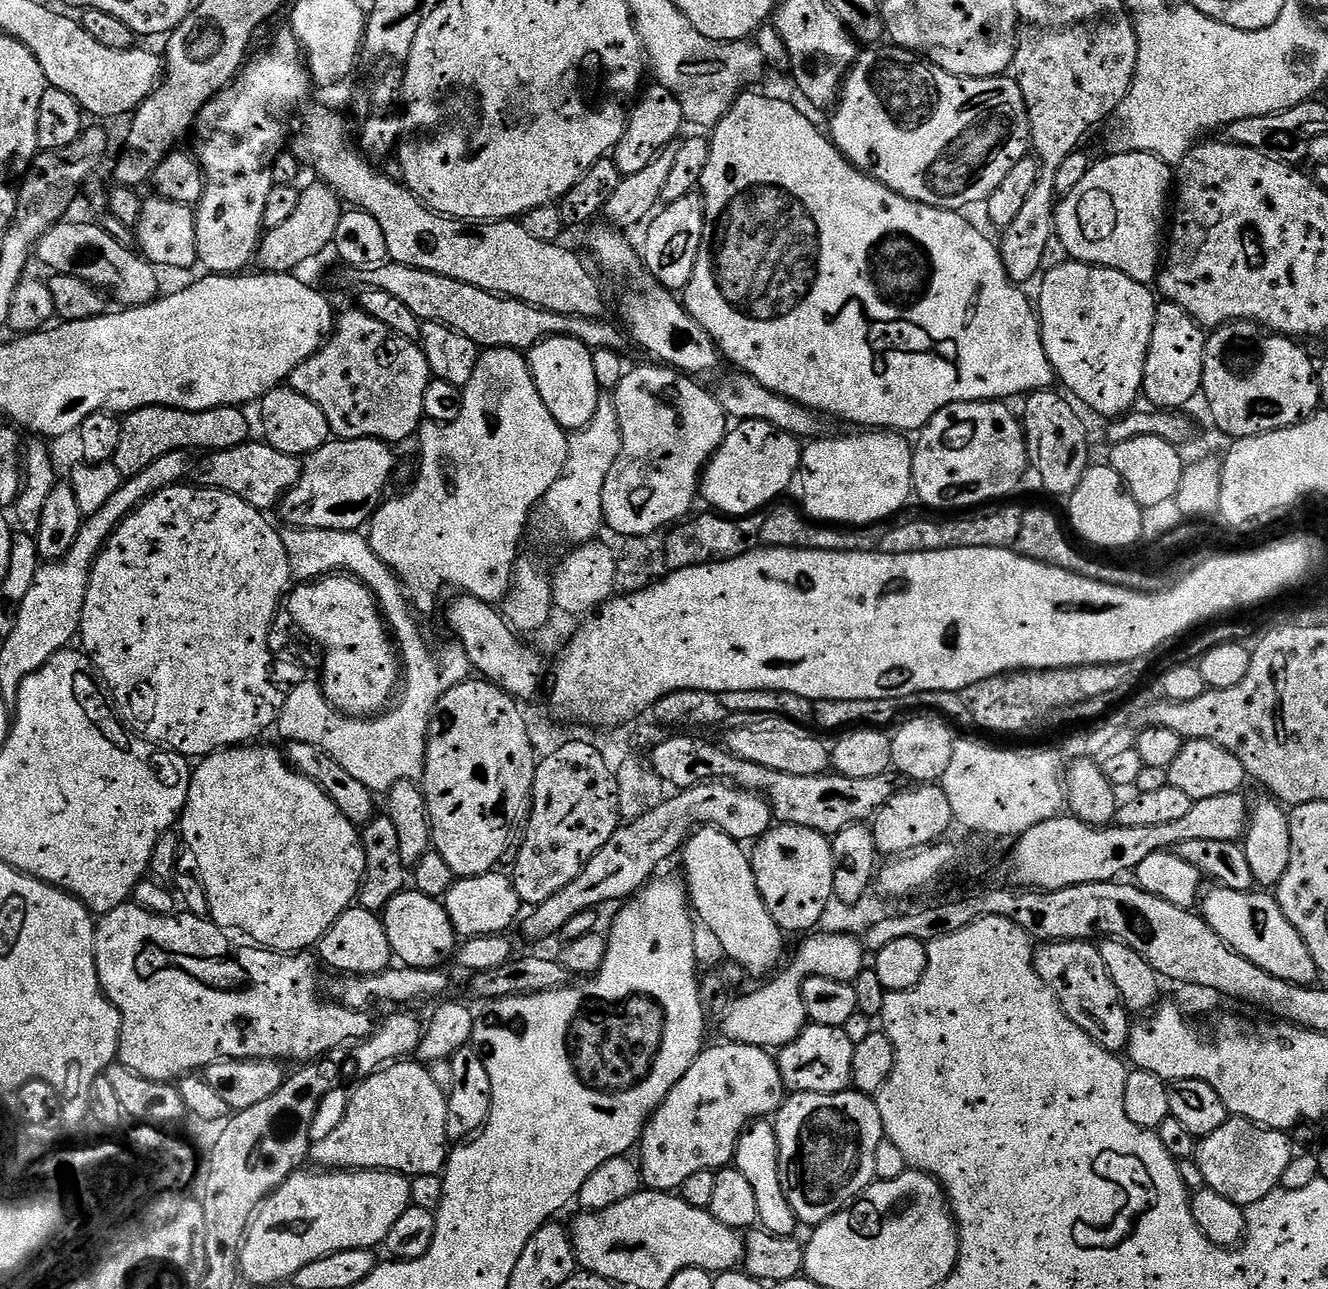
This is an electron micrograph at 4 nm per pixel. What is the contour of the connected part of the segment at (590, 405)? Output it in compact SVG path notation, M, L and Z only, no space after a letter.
M569 336L546 338L527 353L532 377L538 386L538 394L542 394L542 402L546 402L546 410L550 410L550 414L554 414L554 422L569 433L585 428L590 418L594 418L594 410L598 410L602 389L598 386L598 378L594 378L592 353L593 349Z

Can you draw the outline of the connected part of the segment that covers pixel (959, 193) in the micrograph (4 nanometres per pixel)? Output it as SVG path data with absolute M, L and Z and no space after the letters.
M868 46L857 55L852 69L844 78L844 85L840 88L838 103L835 105L832 116L832 132L830 139L837 150L844 155L844 159L851 162L860 172L874 178L880 184L885 184L890 190L902 194L902 198L910 198L914 202L922 202L926 206L946 208L949 210L968 210L971 204L983 205L998 186L1002 186L1002 178L1010 174L1010 169L1025 159L1030 152L1028 139L1028 111L1026 102L1022 98L1022 90L1016 85L1011 75L987 76L986 78L970 78L969 76L955 76L942 70L936 64L930 64L923 58L912 60L896 60L902 56L901 49L895 46Z

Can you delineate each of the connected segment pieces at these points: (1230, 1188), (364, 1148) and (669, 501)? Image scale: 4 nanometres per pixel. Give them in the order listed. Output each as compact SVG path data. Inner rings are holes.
M1229 1118L1225 1124L1218 1126L1210 1134L1199 1137L1194 1159L1202 1169L1205 1185L1212 1188L1222 1198L1230 1198L1240 1208L1249 1208L1254 1202L1262 1202L1262 1198L1273 1195L1280 1188L1280 1179L1286 1166L1290 1166L1294 1155L1292 1144L1288 1141L1289 1133L1278 1128L1262 1128L1251 1124L1248 1120Z
M393 1062L373 1071L356 1089L344 1108L344 1117L324 1137L317 1139L310 1149L313 1165L324 1170L383 1170L398 1172L409 1178L422 1174L441 1175L450 1155L450 1141L446 1130L448 1097L434 1082L431 1071L423 1063Z
M652 366L656 368L636 368L625 371L622 382L614 390L614 399L616 409L618 410L618 426L622 430L622 446L618 450L618 458L614 466L610 466L610 474L606 474L606 486L602 486L602 510L604 511L605 525L613 528L621 538L631 537L651 537L654 532L667 529L669 526L685 519L693 511L692 503L698 500L698 489L700 487L700 478L704 474L704 468L708 461L712 459L714 453L722 446L724 435L729 430L729 417L724 415L722 406L716 400L711 391L708 392L693 377L677 372L675 368L667 366Z

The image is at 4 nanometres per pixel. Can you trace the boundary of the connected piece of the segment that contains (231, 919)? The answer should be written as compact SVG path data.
M249 742L235 748L222 748L219 752L212 752L199 761L200 765L192 768L192 781L186 798L184 811L178 817L178 831L183 844L198 862L198 870L202 874L202 882L206 886L208 899L208 916L213 924L225 930L237 928L249 936L249 941L259 947L270 948L273 952L291 952L293 954L305 950L312 950L319 945L320 940L338 922L338 918L346 909L357 903L360 894L360 884L364 880L366 870L366 854L360 841L361 829L334 806L334 802L308 776L297 772L288 763L285 753L276 748L267 748L264 742Z

